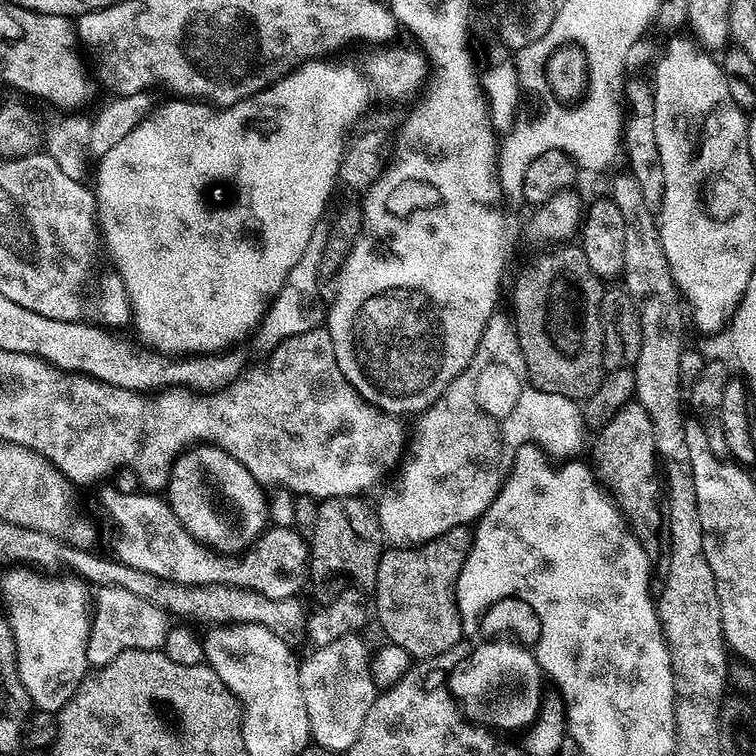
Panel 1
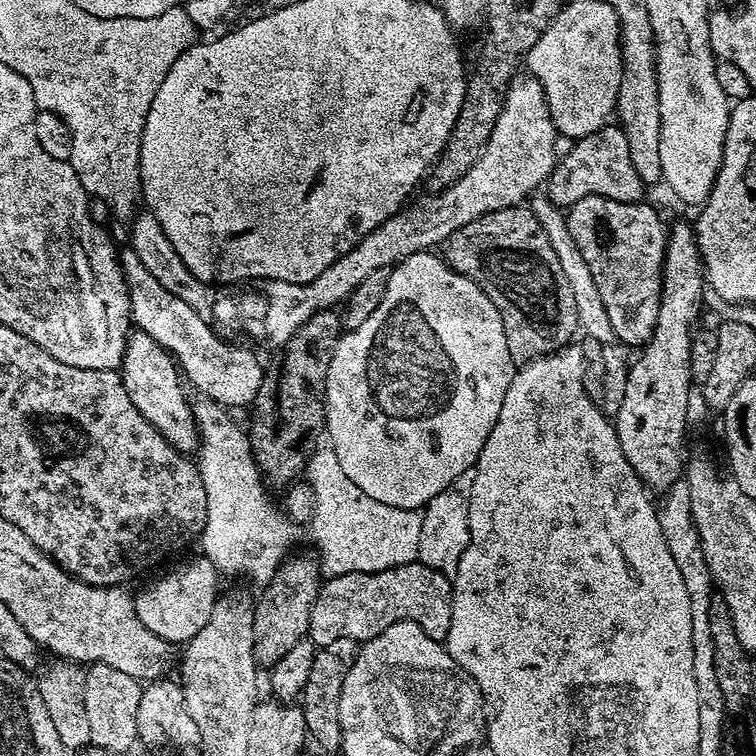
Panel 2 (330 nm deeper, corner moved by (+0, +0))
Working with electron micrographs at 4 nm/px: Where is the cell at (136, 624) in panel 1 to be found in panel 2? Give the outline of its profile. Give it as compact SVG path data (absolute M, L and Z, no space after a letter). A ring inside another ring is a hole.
M94 664L85 671L85 686L91 743L106 750L114 750L117 754L124 754L138 740L141 681L135 680L130 674L124 674L122 670L116 670L114 666Z

